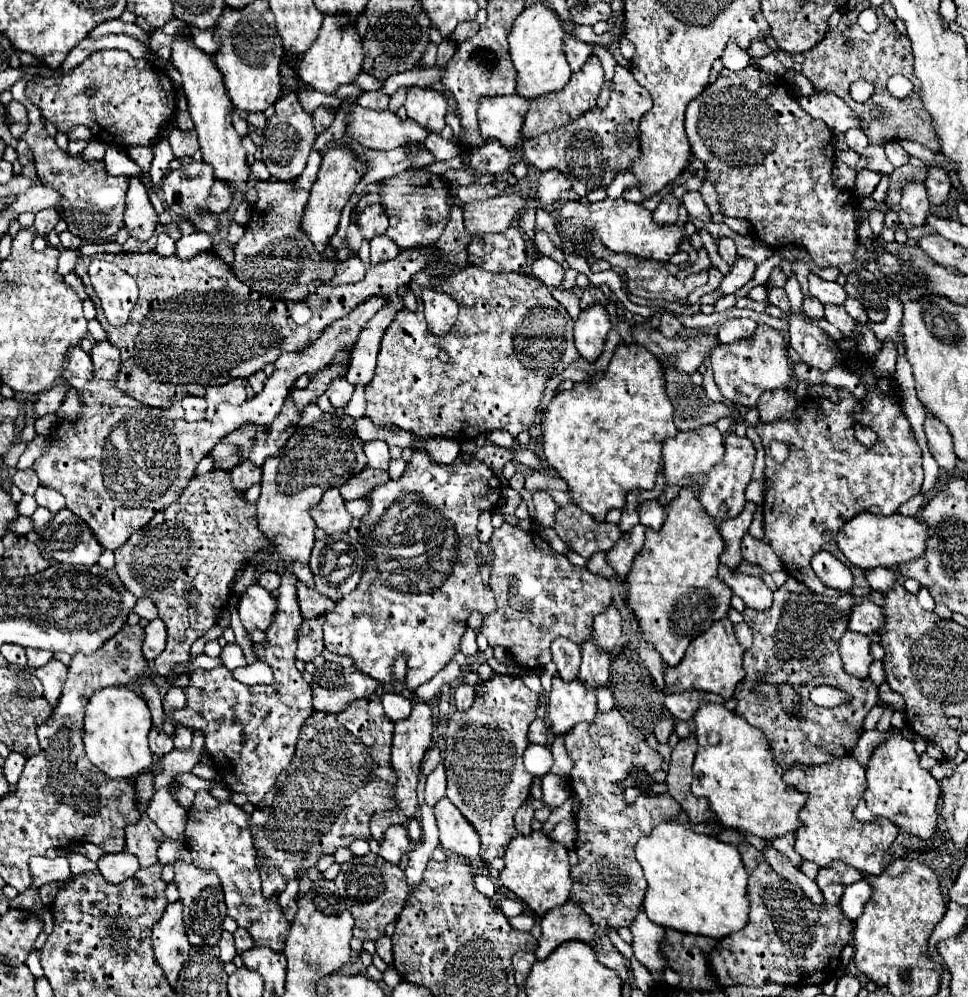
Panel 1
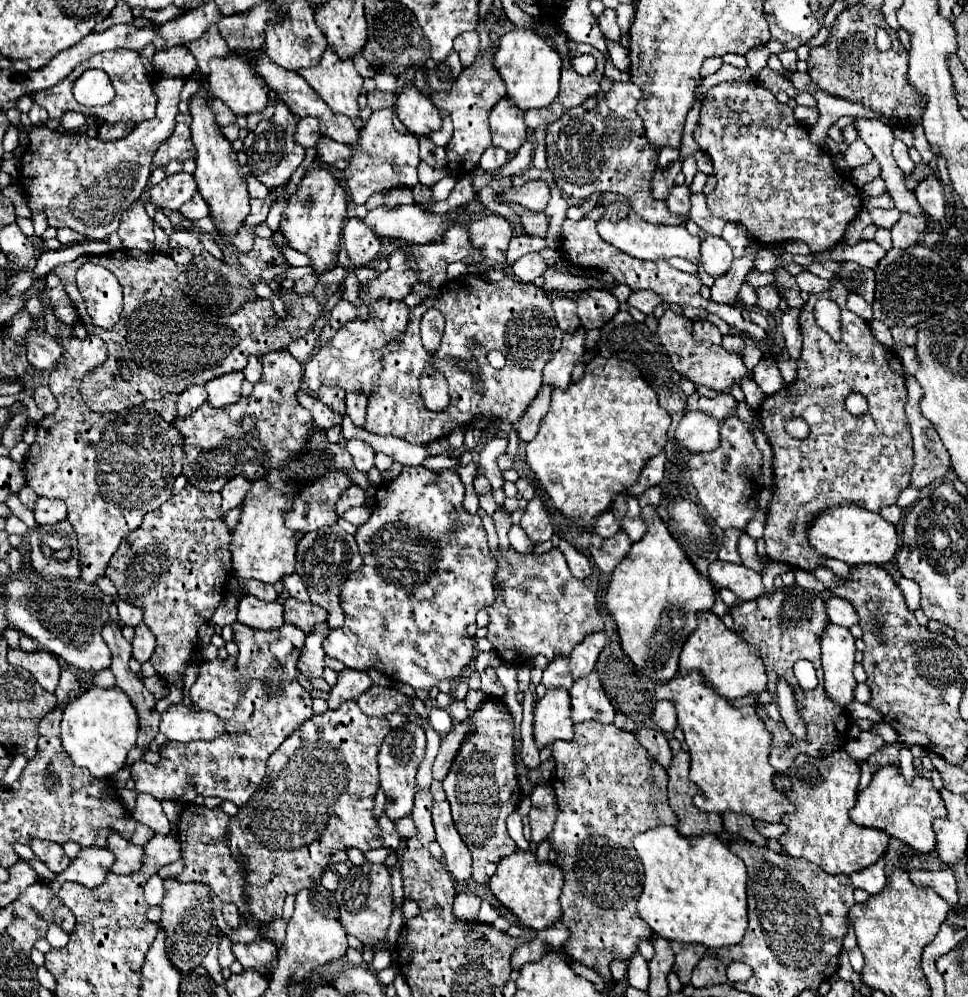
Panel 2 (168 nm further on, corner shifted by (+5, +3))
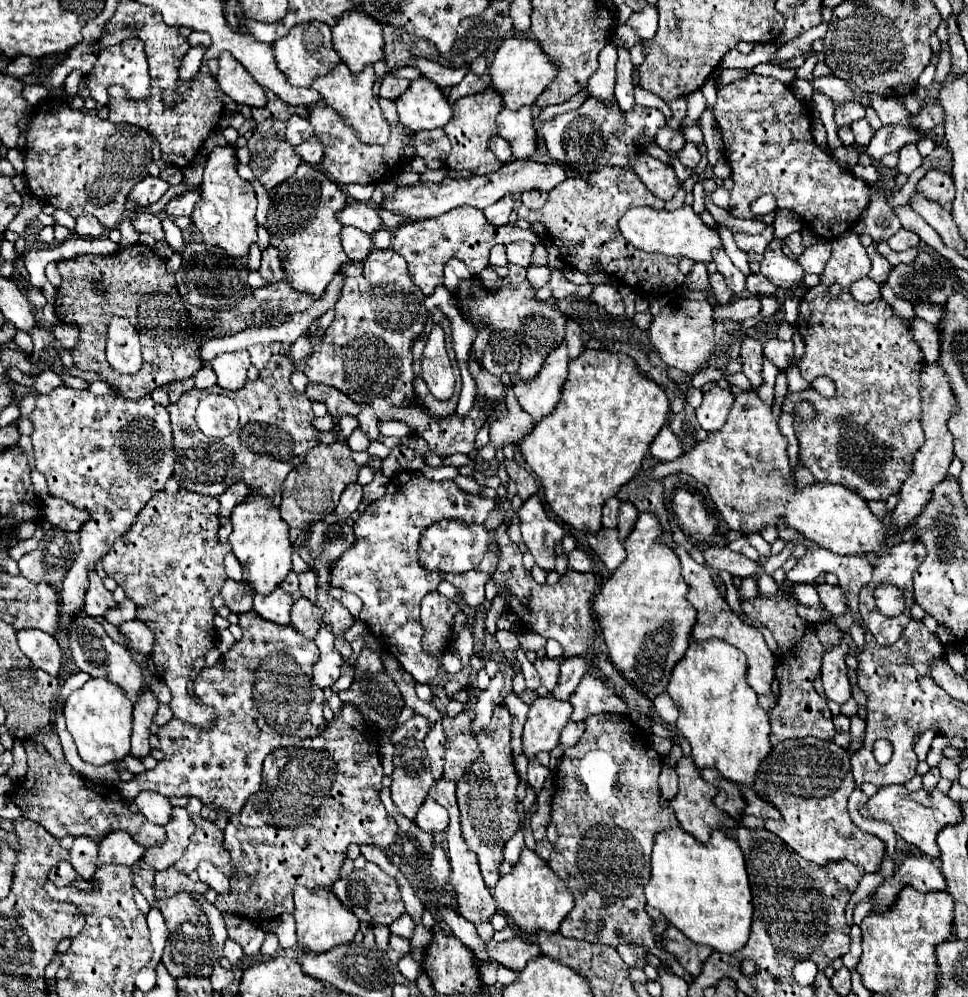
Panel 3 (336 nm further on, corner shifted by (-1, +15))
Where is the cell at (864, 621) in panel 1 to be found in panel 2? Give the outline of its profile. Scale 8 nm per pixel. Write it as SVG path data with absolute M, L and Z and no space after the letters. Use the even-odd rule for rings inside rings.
M834 596L826 604L828 604L828 620L832 624L844 626L844 628L852 628L854 624L858 624L858 614L848 600Z

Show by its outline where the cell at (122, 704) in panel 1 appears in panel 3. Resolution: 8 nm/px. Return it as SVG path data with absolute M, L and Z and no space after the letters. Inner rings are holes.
M90 678L80 690L74 690L64 704L66 728L72 734L78 754L84 762L104 766L122 760L130 754L130 732L132 732L132 704L122 688L108 680Z

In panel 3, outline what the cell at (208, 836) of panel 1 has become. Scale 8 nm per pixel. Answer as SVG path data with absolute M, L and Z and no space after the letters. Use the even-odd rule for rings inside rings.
M194 814L192 820L196 824L196 832L190 838L190 844L188 844L186 852L182 854L182 858L174 866L180 872L190 874L192 870L196 870L198 862L210 860L212 864L222 868L226 876L230 876L230 870L232 870L230 868L230 856L222 848L222 836L224 836L222 830L214 822L204 820L200 814Z

